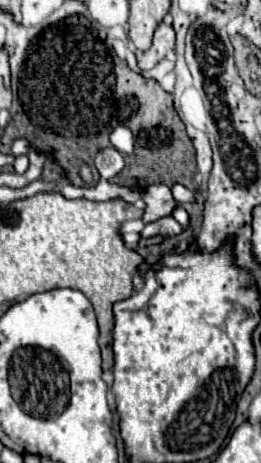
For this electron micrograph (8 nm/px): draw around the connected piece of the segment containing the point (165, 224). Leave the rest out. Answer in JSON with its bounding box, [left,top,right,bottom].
[140,216,182,238]

